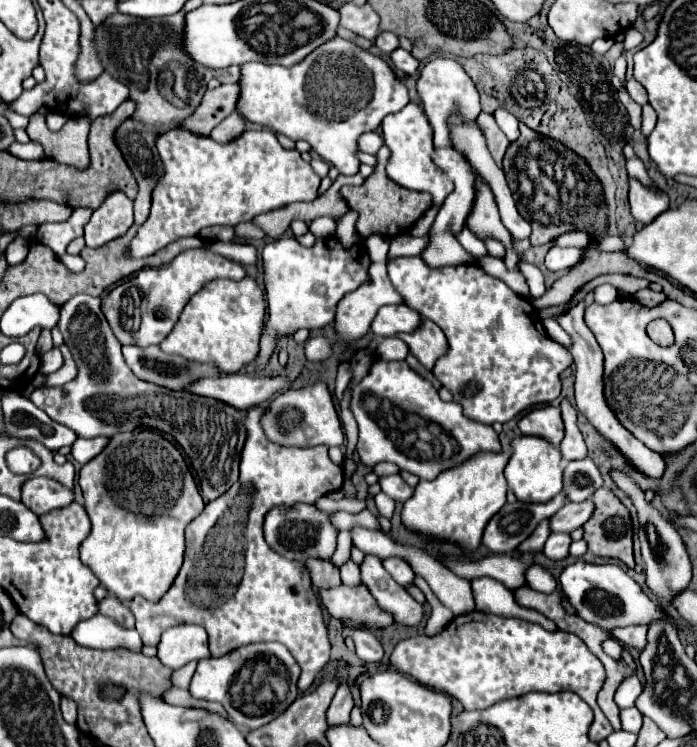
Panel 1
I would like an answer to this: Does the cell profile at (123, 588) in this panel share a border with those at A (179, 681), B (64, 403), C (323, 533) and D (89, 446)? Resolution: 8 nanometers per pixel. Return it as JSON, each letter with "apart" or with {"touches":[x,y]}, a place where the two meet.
{"A":"apart","B":{"touches":[136,429]},"C":"apart","D":{"touches":[98,453]}}

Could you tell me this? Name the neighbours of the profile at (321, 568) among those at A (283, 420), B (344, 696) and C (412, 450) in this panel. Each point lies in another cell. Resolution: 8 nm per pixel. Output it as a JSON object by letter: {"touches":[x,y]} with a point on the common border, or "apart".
{"A":"apart","B":"apart","C":"apart"}

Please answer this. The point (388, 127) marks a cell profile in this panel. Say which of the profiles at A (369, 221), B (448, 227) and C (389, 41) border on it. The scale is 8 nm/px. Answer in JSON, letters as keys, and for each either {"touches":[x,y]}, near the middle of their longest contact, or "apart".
{"A":{"touches":[399,184]},"B":{"touches":[448,174]},"C":"apart"}

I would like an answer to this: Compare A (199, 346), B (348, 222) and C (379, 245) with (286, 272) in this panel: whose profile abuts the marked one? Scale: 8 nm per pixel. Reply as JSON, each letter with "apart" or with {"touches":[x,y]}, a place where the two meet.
{"A":{"touches":[264,324]},"B":{"touches":[343,246]},"C":{"touches":[360,285]}}

